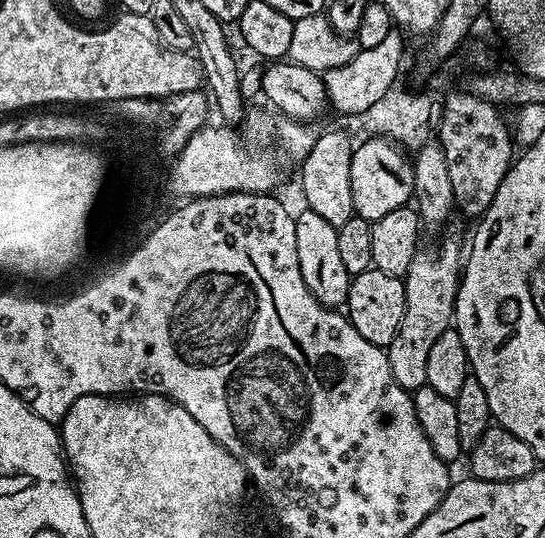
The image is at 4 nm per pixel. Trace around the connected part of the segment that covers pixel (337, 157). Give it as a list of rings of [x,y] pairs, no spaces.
[[[326,131],[317,136],[312,149],[301,160],[302,195],[306,198],[305,206],[324,217],[328,225],[338,228],[344,225],[354,214],[352,205],[352,157],[355,144],[342,131]]]

